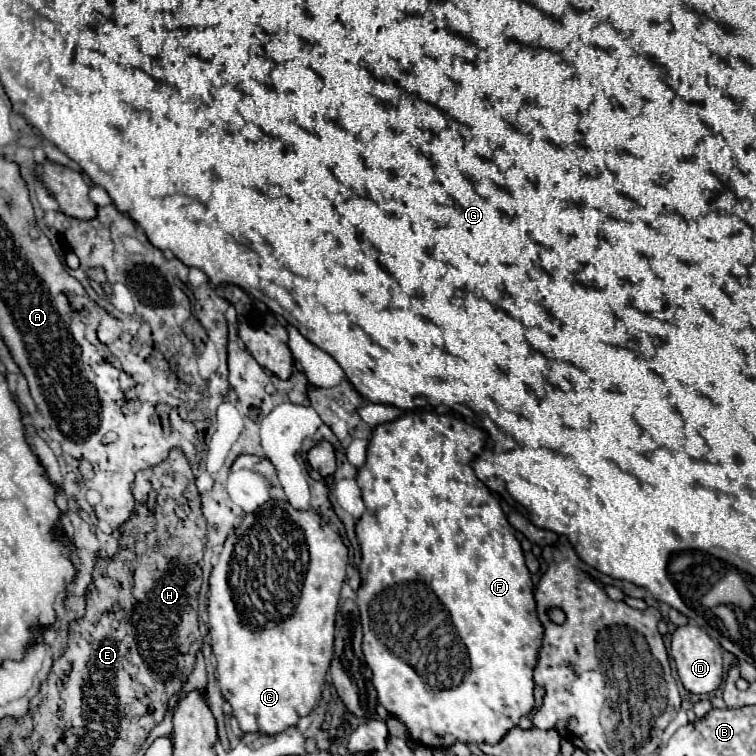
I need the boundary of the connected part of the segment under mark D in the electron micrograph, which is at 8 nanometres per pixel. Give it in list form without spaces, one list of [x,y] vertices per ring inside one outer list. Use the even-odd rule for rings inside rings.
[[[692,624],[678,626],[672,634],[670,652],[674,656],[678,676],[680,676],[682,684],[686,686],[686,690],[690,690],[694,694],[710,694],[720,686],[722,674],[724,674],[724,670],[722,670],[722,648],[720,648],[720,644],[716,644],[708,636],[706,630],[702,630],[700,626],[692,626]]]

